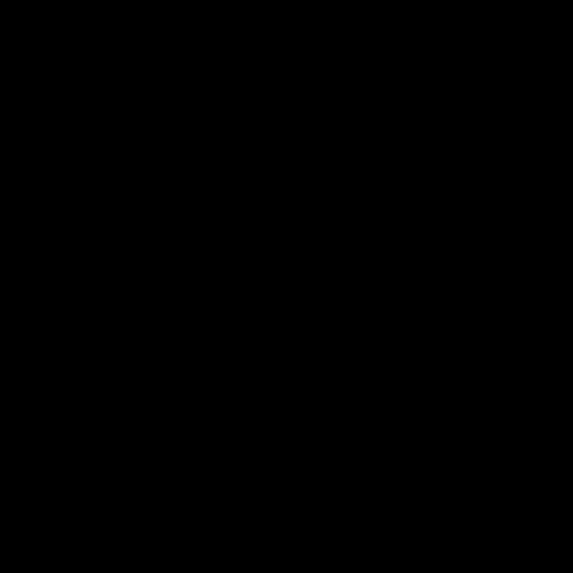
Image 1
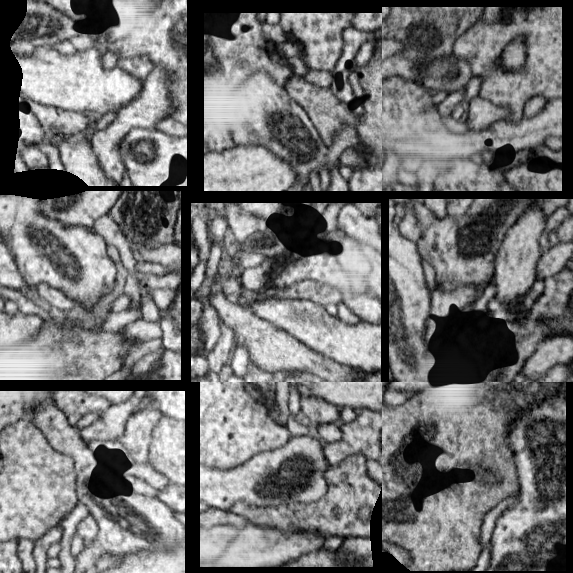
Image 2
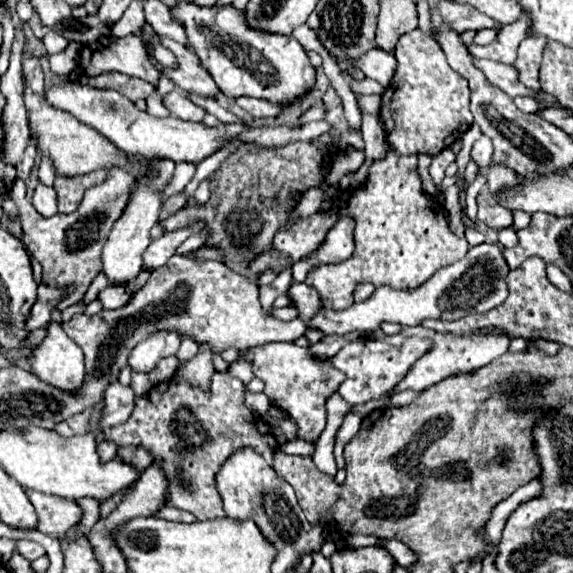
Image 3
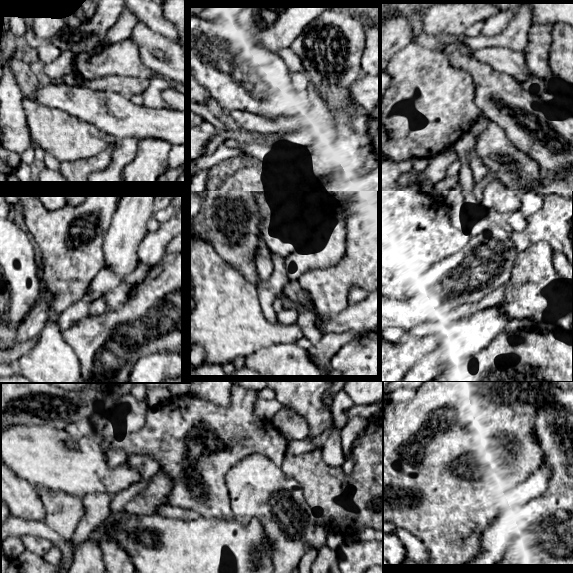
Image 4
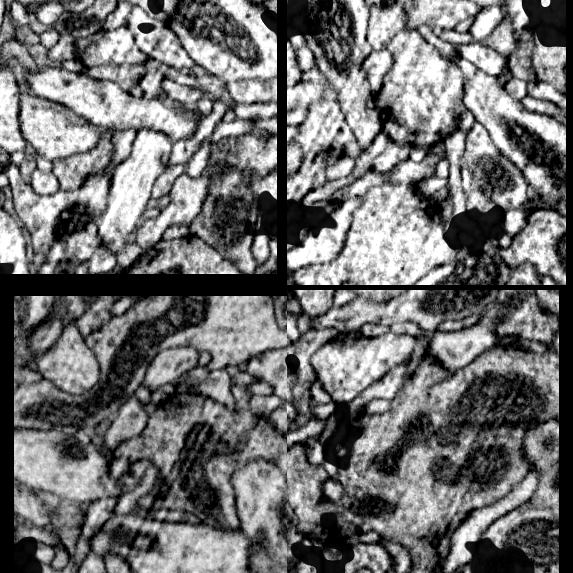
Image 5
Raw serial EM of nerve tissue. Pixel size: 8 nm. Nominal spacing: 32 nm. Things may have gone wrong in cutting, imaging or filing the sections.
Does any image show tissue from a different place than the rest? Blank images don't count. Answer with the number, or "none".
none

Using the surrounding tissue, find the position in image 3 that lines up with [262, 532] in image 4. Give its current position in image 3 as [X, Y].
[257, 537]

